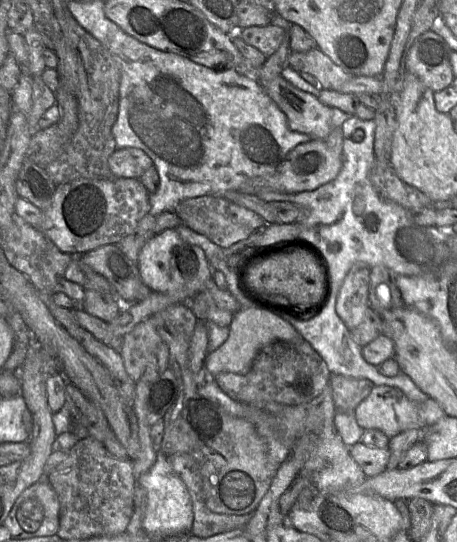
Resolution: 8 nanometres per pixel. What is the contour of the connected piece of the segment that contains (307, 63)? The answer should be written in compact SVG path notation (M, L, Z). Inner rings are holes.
M318 48L306 52L291 51L288 65L297 72L313 75L327 90L339 91L345 82L356 77L335 64Z

